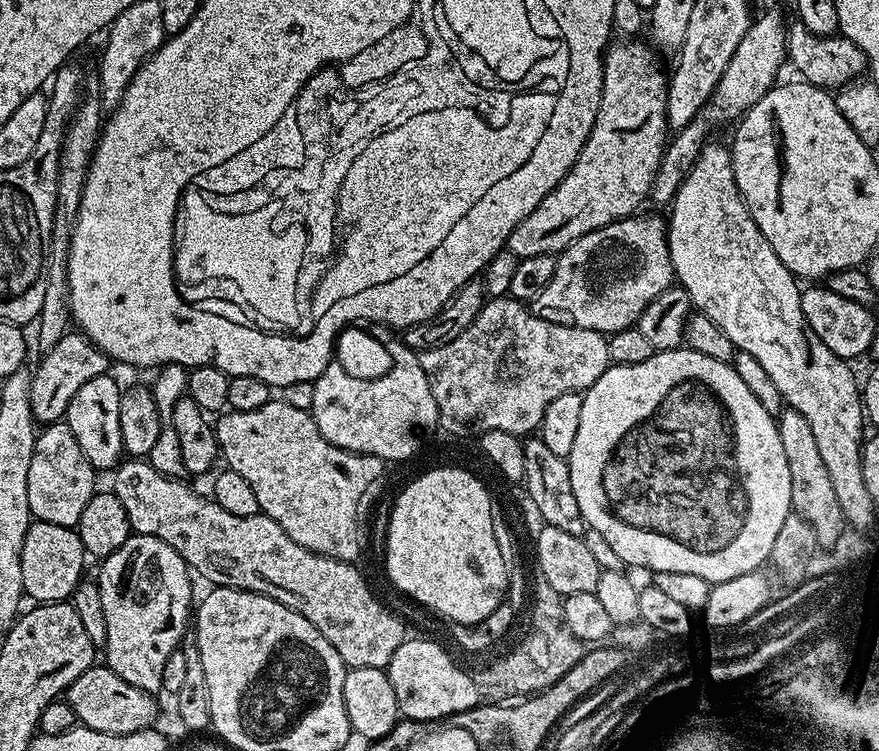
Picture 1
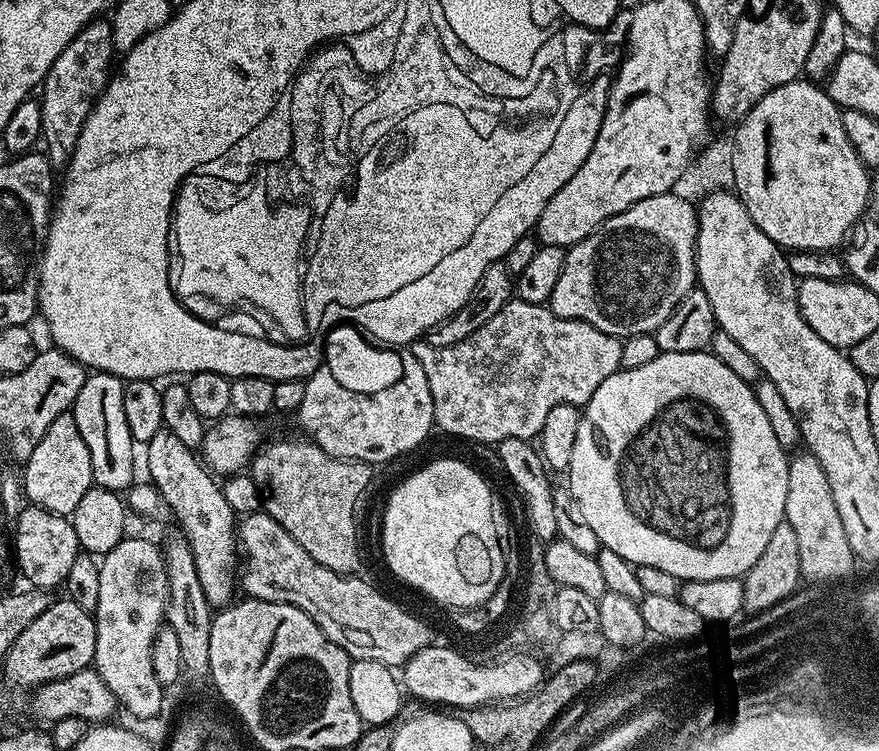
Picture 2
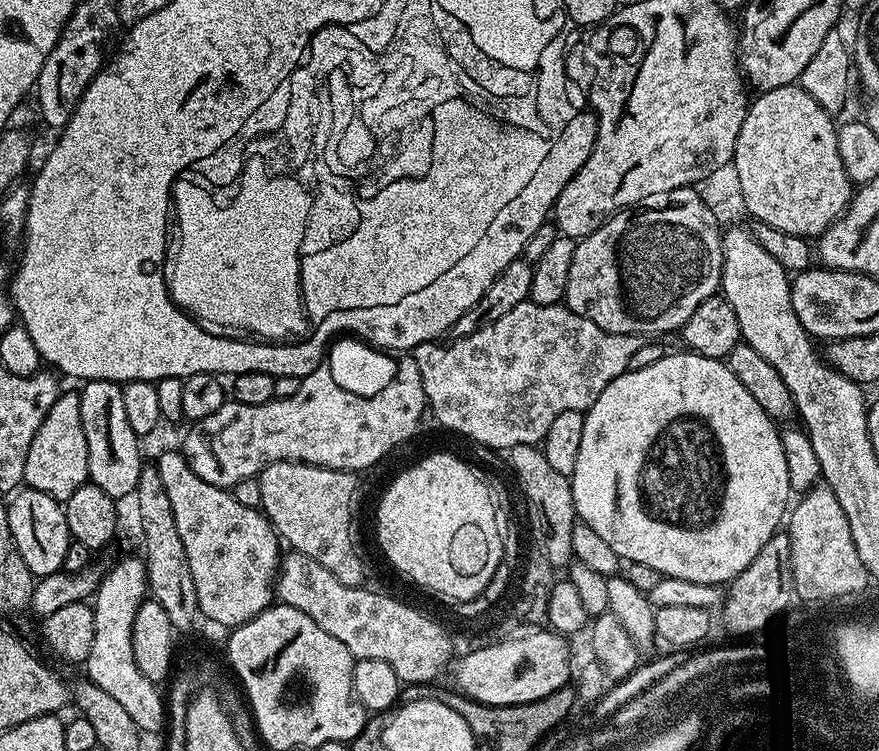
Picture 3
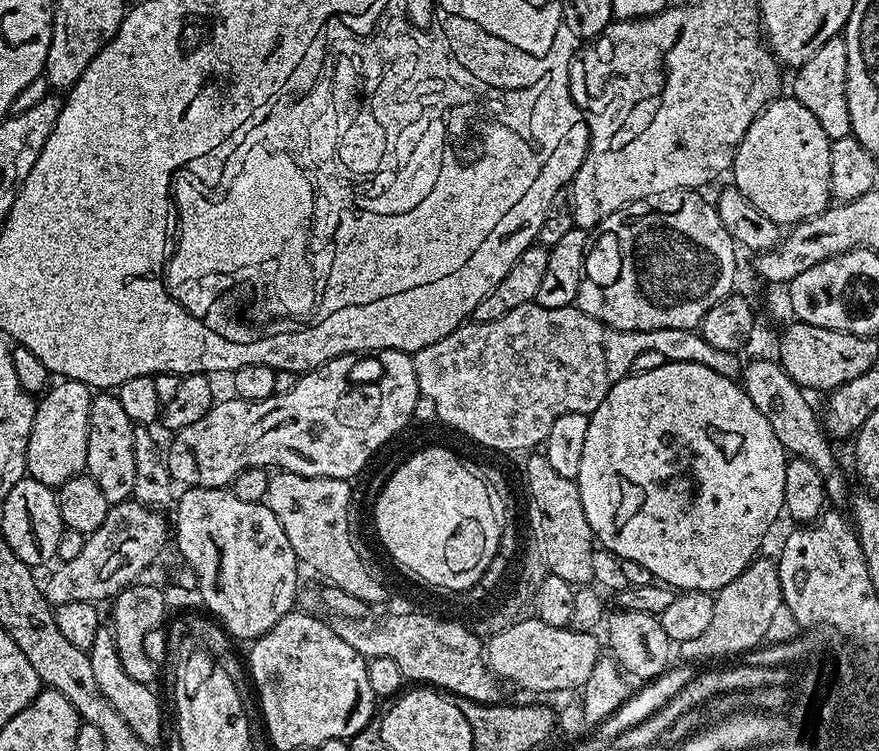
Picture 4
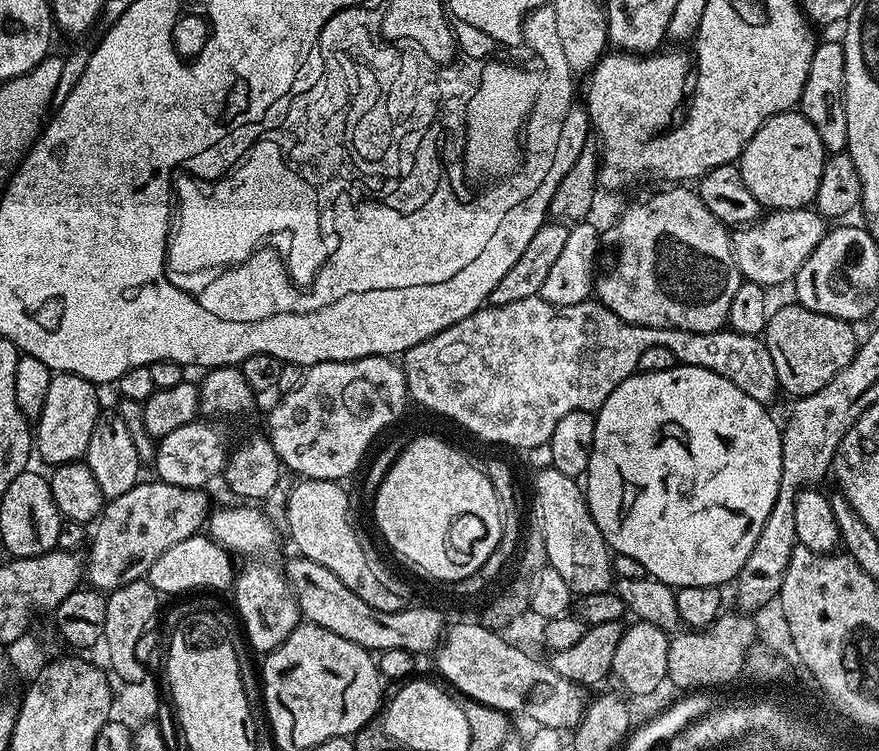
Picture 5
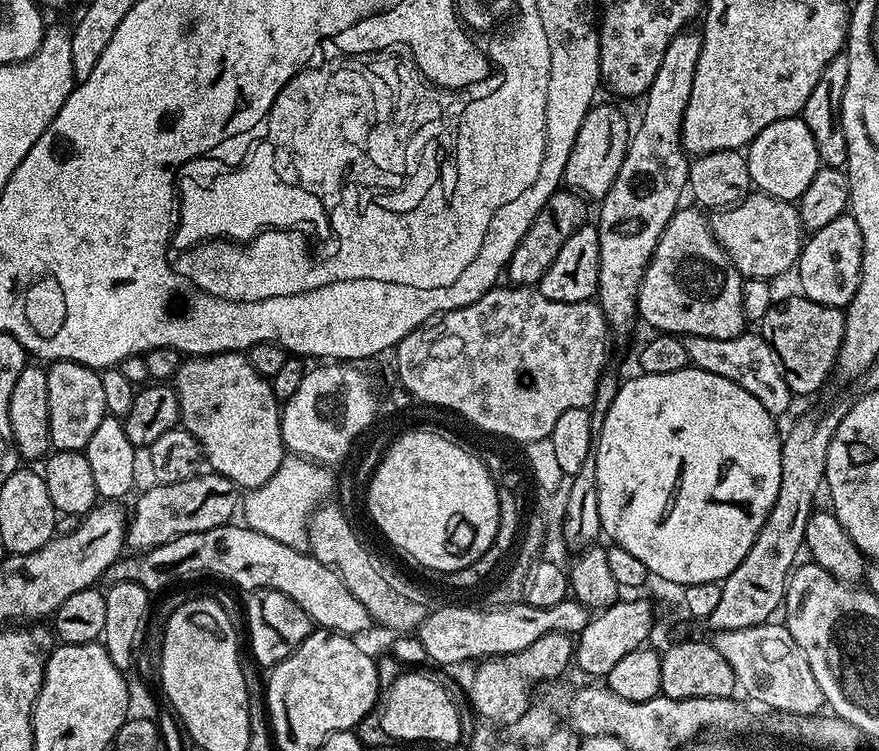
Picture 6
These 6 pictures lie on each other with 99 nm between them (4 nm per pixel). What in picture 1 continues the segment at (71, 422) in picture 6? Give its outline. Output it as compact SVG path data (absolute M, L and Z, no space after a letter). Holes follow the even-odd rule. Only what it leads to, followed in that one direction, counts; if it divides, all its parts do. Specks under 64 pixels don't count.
M57 422L47 425L37 435L34 454L30 458L30 510L33 517L42 522L54 522L54 526L66 526L67 528L76 528L82 518L82 510L86 510L86 502L97 491L96 476L97 469L93 468L92 463L82 454L82 446L74 438L74 434L68 428L67 423Z

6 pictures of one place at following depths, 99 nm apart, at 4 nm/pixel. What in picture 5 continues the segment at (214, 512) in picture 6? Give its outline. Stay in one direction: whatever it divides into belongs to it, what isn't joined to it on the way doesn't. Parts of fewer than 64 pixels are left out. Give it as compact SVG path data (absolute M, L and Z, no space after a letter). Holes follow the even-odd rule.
M159 478L144 483L137 482L126 494L111 497L91 529L86 580L98 592L107 594L118 586L126 586L126 582L147 577L154 558L162 550L170 550L174 542L197 535L205 527L210 507L204 488L174 486Z

